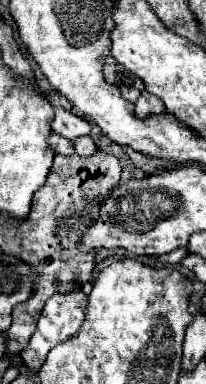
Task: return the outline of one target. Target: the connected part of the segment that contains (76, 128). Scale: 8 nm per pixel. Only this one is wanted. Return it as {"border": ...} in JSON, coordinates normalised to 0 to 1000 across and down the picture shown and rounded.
{"border":[[[262,279],[262,315],[252,315],[252,341],[320,357],[320,362],[369,362],[388,352],[437,346],[437,326],[417,310],[320,289],[311,279]]]}

